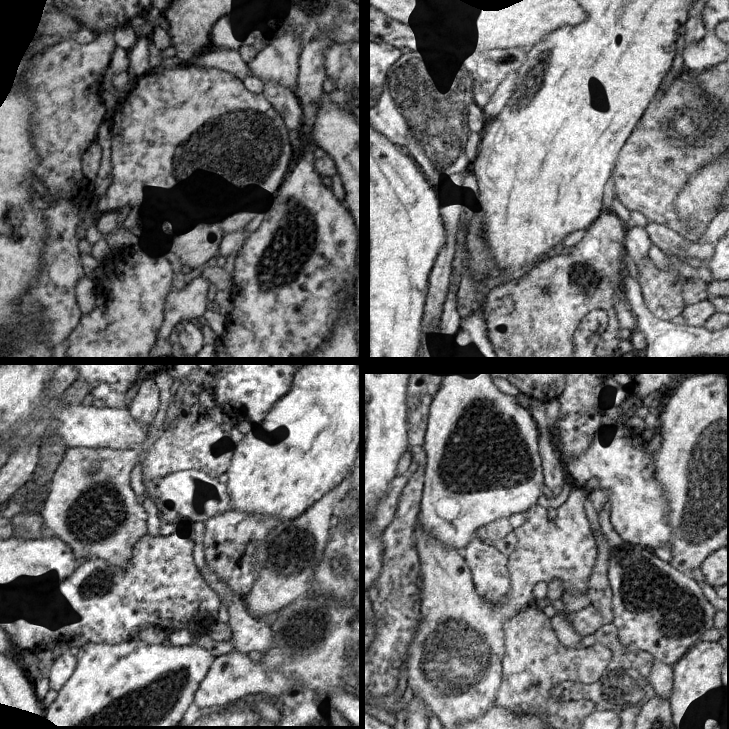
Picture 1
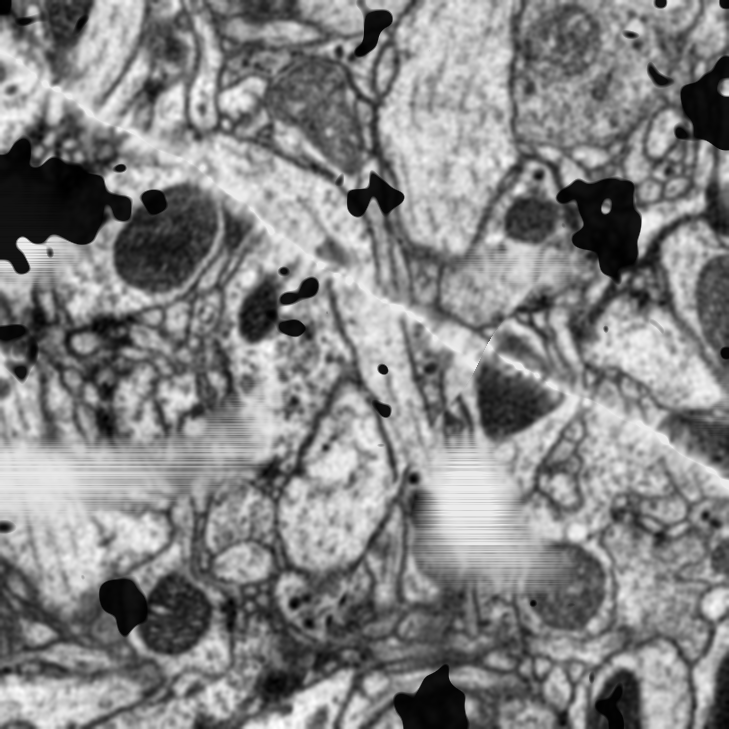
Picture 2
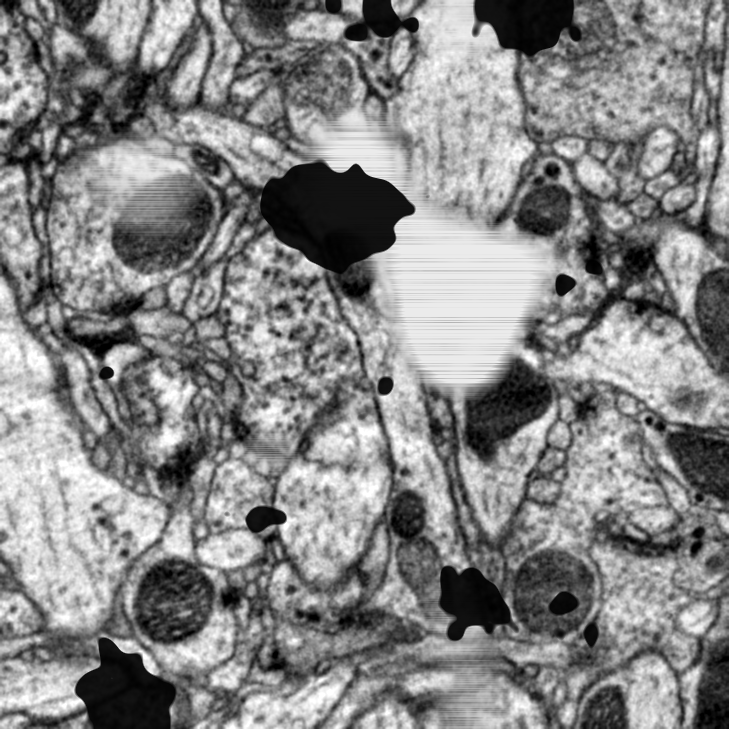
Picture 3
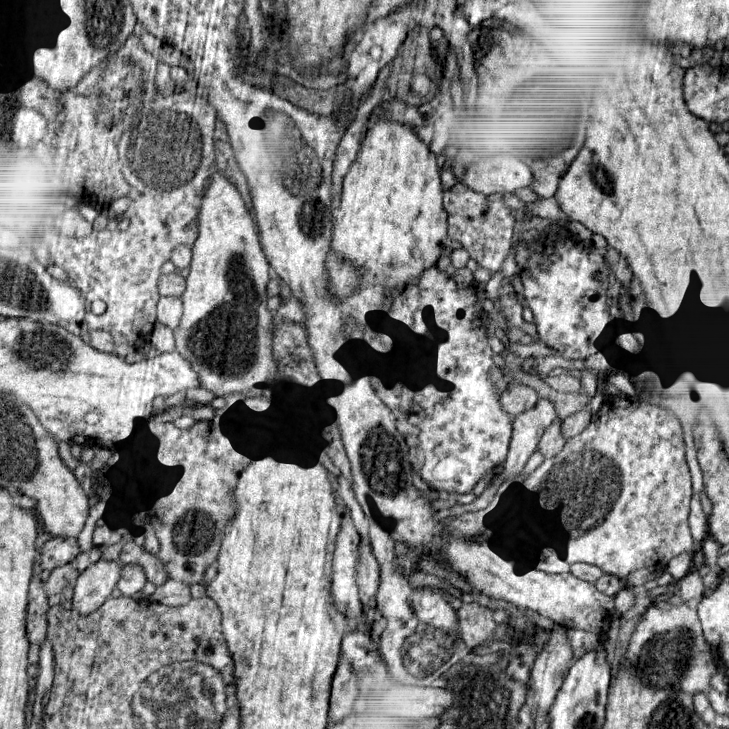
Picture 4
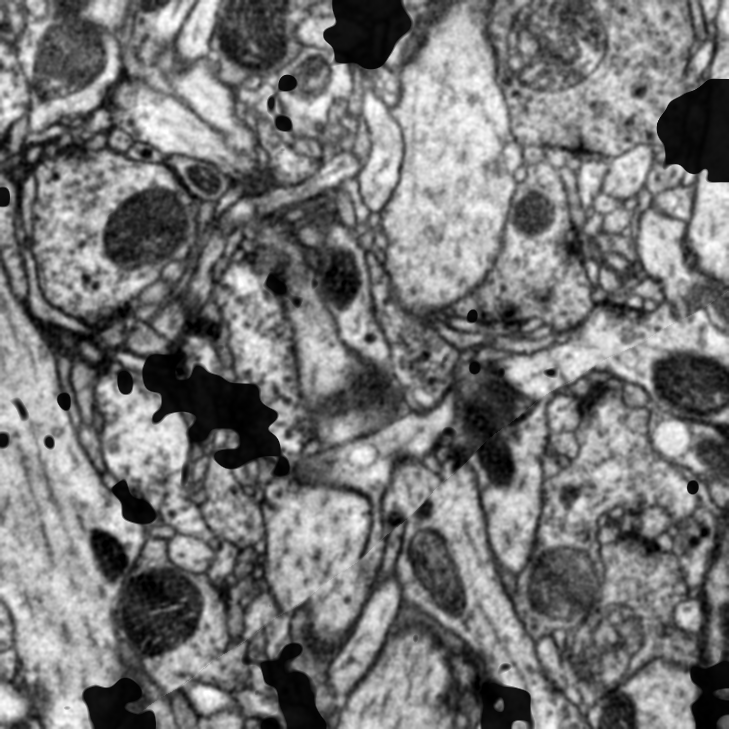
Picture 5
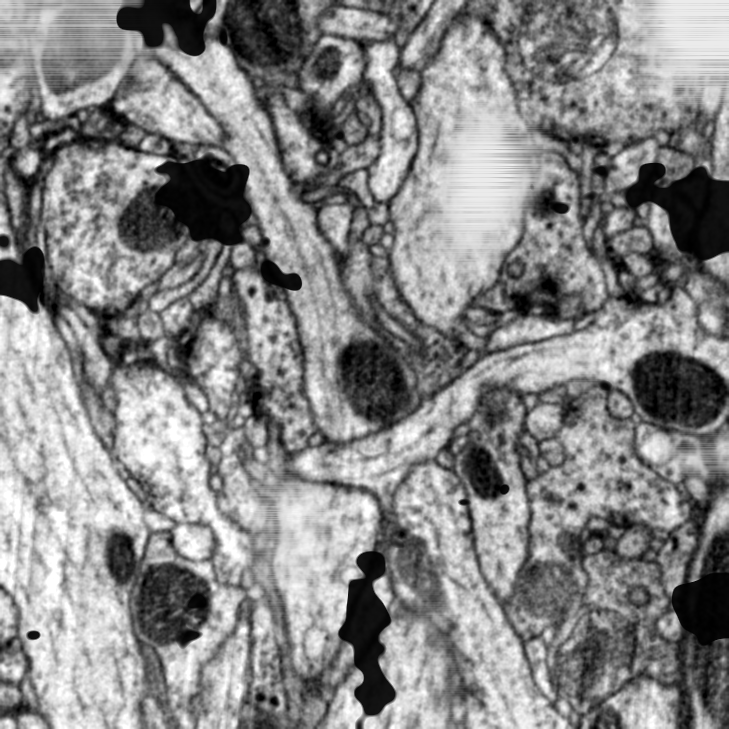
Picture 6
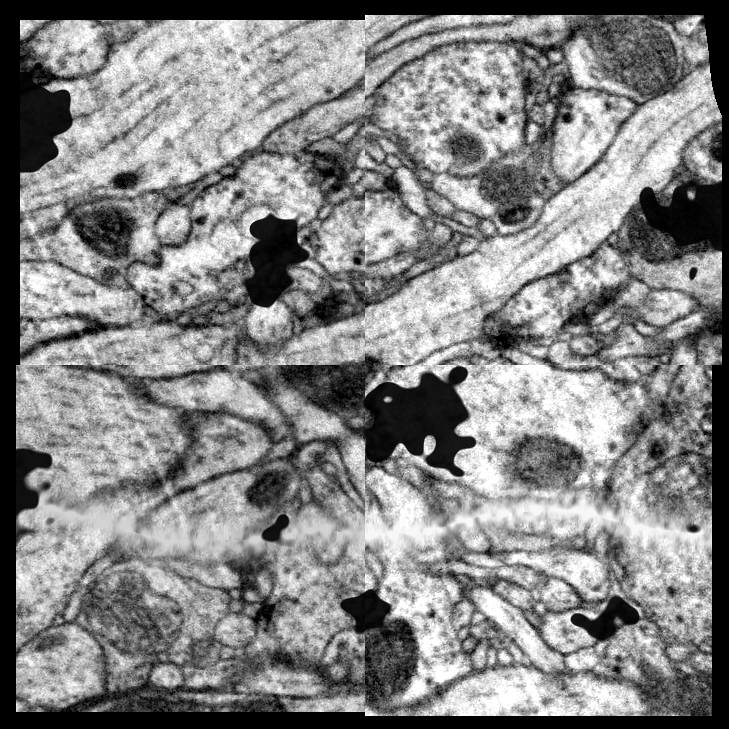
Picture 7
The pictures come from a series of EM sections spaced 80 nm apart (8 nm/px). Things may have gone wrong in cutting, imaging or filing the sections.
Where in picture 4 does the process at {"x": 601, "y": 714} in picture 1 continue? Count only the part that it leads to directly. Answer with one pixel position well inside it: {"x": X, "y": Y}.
{"x": 25, "y": 127}

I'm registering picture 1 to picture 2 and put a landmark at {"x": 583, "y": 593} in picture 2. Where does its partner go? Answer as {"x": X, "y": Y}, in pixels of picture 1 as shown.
{"x": 469, "y": 667}

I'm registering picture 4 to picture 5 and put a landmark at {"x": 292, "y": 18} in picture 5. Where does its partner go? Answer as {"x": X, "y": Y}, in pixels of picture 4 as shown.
{"x": 447, "y": 716}

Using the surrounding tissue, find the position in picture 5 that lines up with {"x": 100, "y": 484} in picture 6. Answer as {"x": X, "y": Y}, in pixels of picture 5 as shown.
{"x": 88, "y": 493}

